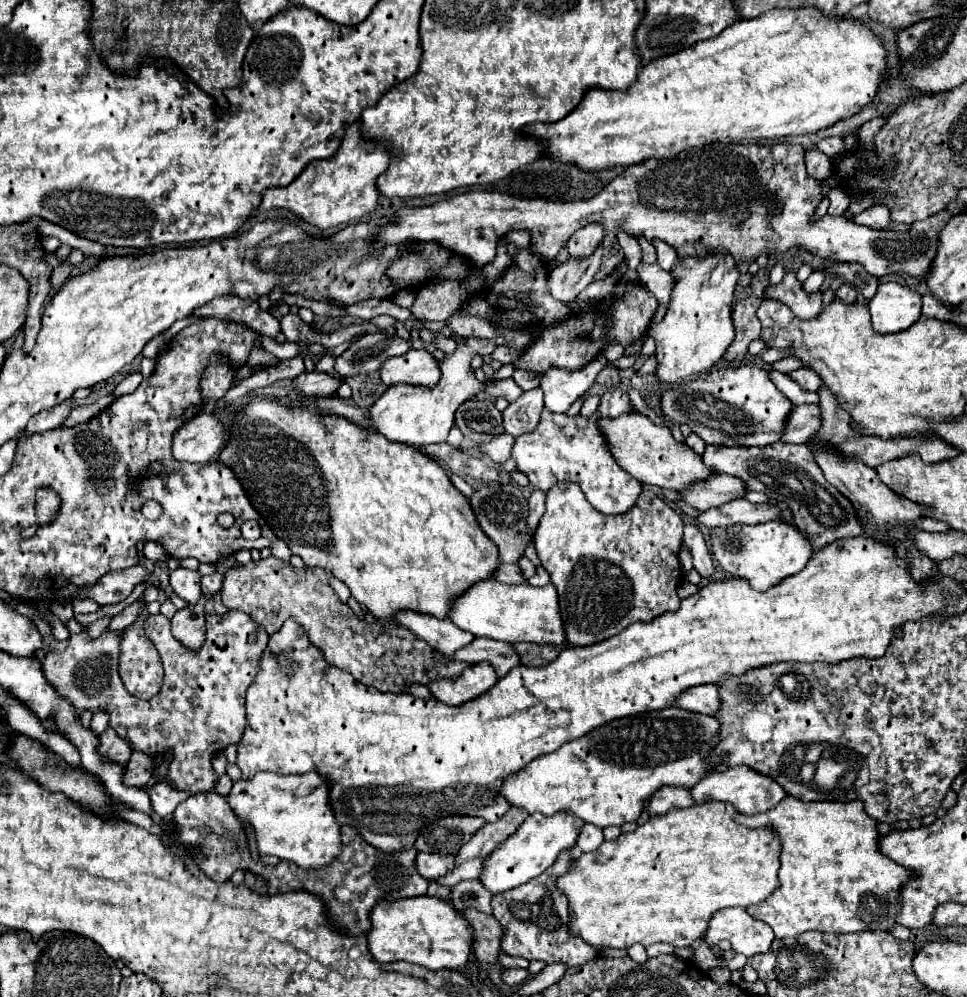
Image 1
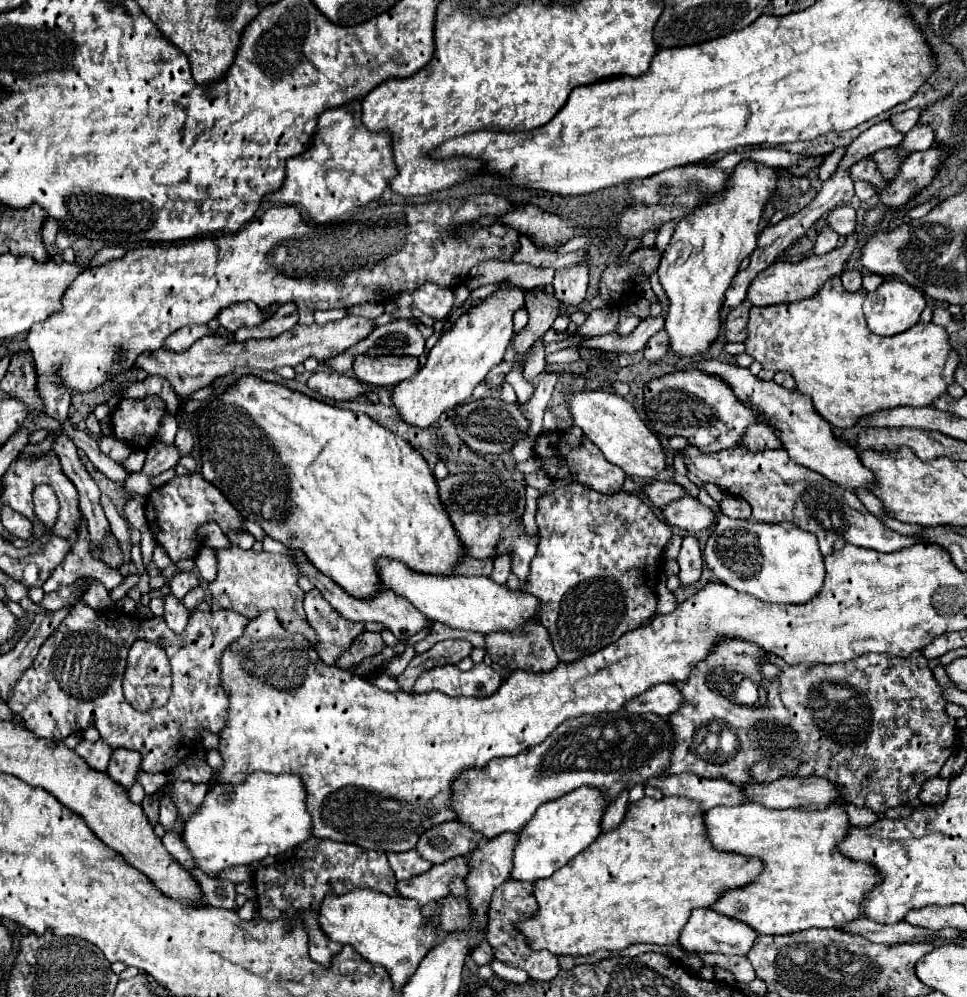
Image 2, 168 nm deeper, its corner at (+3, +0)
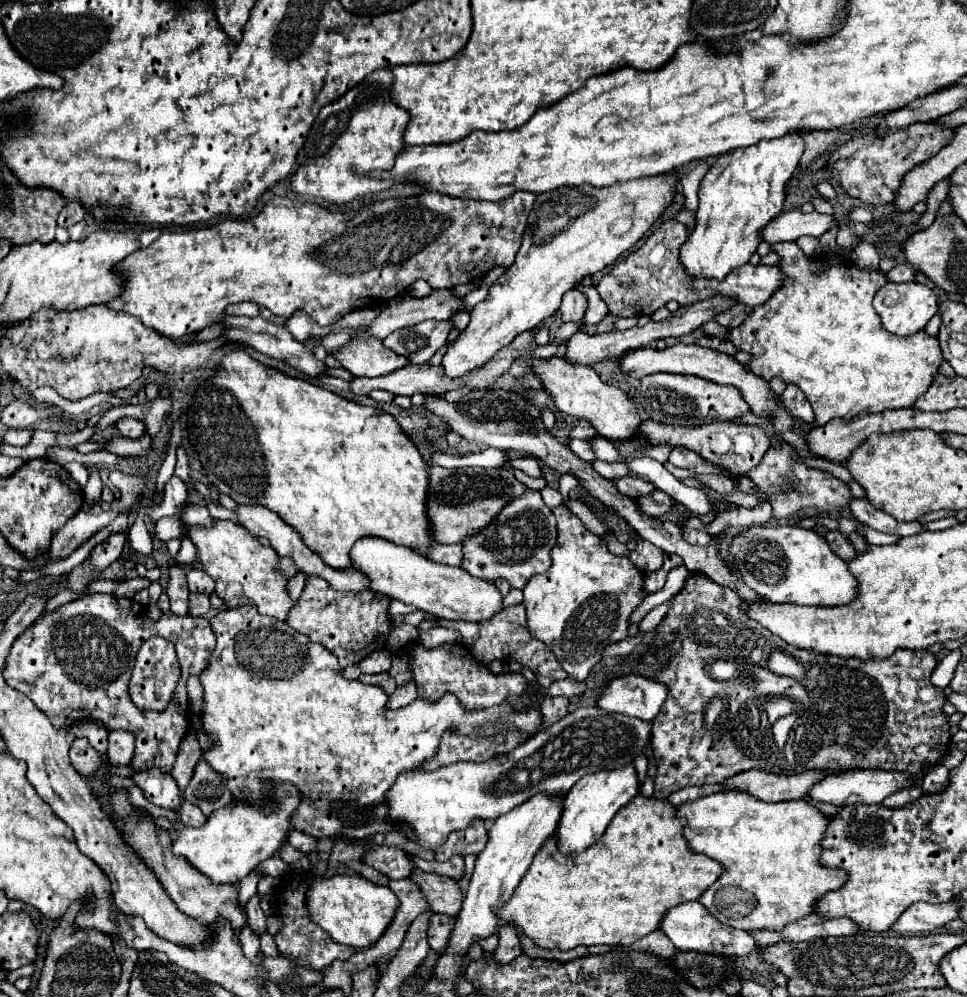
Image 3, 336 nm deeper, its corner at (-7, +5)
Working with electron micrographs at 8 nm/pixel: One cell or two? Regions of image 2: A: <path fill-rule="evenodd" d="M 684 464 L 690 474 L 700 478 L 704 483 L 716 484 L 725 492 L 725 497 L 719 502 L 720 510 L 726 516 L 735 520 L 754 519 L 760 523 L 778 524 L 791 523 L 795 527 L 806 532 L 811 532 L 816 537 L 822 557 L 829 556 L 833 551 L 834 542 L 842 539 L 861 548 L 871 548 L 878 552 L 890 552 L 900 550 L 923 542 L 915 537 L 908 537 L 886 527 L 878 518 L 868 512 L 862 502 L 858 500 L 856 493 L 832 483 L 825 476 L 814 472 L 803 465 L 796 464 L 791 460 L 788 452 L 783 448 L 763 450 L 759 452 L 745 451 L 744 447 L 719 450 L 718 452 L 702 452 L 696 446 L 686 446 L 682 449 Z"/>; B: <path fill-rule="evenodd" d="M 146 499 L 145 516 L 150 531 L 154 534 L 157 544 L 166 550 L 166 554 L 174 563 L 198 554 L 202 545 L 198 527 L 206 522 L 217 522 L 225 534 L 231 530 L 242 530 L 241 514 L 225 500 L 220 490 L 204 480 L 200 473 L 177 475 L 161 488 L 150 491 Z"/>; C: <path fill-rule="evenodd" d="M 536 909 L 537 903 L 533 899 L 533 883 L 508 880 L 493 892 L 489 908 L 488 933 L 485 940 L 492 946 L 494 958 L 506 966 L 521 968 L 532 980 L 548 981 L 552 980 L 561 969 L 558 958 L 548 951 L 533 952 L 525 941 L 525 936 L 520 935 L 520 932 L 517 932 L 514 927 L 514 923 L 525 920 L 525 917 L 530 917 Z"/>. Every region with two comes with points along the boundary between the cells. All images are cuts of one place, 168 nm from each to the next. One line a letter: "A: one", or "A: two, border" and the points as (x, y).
A: two, border (726, 494), (730, 493), (741, 497), (751, 507), (751, 517)
B: one
C: one

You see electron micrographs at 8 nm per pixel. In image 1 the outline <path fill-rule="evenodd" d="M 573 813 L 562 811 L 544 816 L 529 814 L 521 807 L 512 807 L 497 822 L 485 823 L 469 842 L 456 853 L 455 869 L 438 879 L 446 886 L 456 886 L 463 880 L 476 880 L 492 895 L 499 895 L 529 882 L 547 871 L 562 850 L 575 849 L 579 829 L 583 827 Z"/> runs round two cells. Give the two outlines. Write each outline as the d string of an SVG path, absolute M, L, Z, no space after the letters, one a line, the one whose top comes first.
M512 807L497 822L485 823L456 853L455 869L439 878L438 882L453 887L463 880L479 879L483 860L528 816L530 814L525 809Z
M566 811L552 816L544 816L540 812L531 814L483 860L478 883L492 895L499 895L540 876L555 863L562 850L575 849L583 823L583 820Z

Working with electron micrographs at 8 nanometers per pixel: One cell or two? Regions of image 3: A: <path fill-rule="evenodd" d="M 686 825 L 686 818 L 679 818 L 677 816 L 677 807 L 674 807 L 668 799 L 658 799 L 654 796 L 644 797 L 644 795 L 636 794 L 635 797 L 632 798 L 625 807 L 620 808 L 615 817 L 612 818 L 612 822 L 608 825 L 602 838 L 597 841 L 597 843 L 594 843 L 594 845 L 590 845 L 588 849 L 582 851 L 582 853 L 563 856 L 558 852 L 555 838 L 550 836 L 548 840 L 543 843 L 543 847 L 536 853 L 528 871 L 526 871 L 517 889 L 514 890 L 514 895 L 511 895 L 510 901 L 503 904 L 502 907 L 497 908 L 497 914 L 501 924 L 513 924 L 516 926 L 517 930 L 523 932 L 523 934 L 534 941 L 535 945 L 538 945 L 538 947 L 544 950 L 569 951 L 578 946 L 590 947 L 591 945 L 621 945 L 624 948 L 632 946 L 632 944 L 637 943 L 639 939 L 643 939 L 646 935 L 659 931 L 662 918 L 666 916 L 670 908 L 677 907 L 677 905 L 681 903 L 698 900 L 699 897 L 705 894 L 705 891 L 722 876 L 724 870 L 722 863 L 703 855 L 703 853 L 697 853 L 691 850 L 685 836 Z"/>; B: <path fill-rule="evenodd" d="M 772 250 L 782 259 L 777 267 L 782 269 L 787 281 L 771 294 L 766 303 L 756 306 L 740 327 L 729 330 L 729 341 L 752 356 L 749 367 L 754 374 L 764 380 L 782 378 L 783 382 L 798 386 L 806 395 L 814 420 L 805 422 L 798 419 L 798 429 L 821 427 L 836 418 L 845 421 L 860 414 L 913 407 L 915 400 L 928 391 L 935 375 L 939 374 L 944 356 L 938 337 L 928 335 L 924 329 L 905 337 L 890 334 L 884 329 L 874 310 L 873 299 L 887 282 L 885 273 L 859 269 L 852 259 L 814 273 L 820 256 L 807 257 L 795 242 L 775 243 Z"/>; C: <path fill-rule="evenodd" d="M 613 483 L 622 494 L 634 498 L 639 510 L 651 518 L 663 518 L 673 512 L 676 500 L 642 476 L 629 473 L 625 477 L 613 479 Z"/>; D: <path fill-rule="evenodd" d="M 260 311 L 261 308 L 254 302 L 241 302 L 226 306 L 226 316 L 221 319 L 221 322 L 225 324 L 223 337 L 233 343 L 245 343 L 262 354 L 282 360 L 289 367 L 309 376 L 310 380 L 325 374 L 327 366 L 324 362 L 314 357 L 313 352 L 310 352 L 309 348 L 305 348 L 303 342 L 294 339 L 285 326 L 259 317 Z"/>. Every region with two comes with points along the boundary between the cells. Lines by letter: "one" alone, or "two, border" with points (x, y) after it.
A: one
B: one
C: two, border (656, 490), (645, 495), (634, 499)
D: two, border (226, 316), (242, 315), (258, 316)

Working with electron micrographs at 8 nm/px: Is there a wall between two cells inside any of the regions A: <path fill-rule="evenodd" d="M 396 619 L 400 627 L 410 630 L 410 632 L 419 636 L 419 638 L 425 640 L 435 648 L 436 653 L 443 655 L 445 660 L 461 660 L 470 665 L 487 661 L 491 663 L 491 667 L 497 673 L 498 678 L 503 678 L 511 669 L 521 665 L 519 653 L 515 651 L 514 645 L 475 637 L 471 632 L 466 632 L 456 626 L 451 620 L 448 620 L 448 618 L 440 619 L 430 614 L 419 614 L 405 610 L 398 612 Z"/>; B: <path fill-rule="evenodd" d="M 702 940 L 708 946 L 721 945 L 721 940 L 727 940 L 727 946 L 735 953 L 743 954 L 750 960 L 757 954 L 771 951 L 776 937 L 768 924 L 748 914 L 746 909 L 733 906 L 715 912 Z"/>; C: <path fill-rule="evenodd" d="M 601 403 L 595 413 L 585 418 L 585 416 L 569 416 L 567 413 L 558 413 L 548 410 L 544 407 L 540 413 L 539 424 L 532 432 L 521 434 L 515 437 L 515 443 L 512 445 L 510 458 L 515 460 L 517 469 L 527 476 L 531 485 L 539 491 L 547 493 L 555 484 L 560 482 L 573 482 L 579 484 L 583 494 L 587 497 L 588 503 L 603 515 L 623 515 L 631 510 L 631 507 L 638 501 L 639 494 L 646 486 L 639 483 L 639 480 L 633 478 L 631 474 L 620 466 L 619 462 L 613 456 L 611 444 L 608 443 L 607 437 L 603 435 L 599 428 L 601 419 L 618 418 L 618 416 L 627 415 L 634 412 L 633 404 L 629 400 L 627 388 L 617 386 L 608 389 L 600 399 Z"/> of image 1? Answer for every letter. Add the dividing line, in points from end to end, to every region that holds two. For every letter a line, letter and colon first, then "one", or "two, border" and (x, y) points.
A: two, border (476, 637), (471, 643), (454, 654), (451, 659)
B: one
C: one

